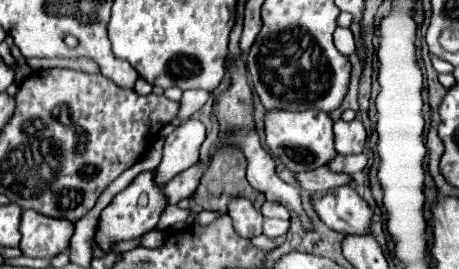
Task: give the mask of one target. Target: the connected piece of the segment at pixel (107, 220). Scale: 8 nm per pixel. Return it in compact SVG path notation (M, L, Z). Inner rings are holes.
M154 170L140 172L128 184L128 188L124 188L120 194L116 194L116 198L102 210L98 230L96 230L96 240L98 240L100 248L108 250L110 244L114 244L118 240L132 240L132 238L142 236L142 234L156 228L156 224L160 220L160 214L166 208L166 200L164 200L162 188L156 184L154 178L156 178Z

